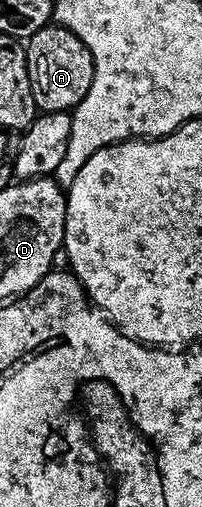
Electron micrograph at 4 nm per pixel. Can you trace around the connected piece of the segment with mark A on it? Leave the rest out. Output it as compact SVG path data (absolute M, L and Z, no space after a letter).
M50 24L25 43L25 59L27 60L27 76L31 80L31 96L35 96L35 104L40 113L72 112L87 96L87 88L91 88L93 79L93 57L66 26Z

